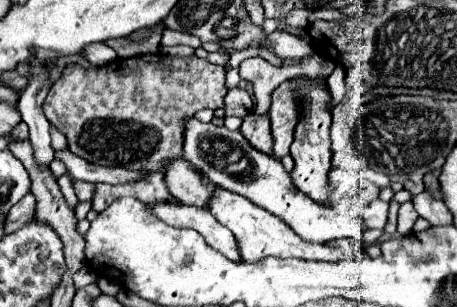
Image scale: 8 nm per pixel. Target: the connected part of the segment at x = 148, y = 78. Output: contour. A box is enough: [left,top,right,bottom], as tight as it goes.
[44,54,226,170]

